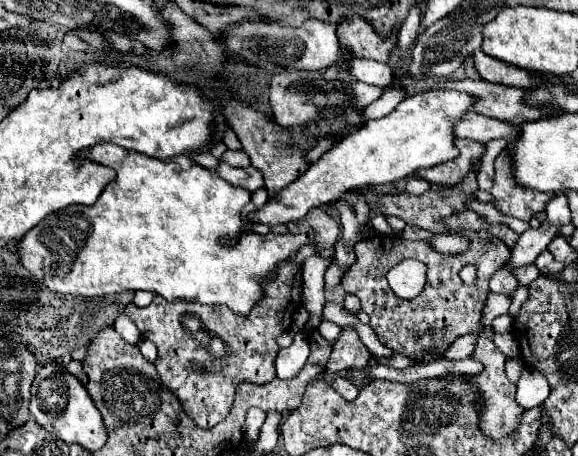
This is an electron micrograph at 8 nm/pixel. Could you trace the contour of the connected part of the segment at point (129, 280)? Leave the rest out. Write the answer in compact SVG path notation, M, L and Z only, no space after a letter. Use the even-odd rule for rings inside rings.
M116 144L90 146L80 154L102 166L116 170L116 178L106 184L104 192L92 206L70 206L70 218L44 218L36 224L18 244L20 264L30 276L56 294L72 294L84 298L110 296L126 290L148 290L166 298L168 302L200 302L222 304L236 314L248 314L262 298L262 290L272 270L294 256L302 246L312 240L312 234L240 234L244 222L240 210L250 202L250 194L242 188L234 188L214 172L190 164L182 168L176 160L160 162L132 150L124 150ZM240 236L238 246L222 248L220 238Z

